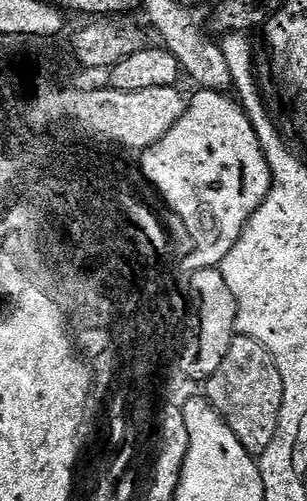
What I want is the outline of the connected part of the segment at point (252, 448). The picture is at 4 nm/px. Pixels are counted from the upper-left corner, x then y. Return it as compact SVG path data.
M238 335L228 349L228 357L220 361L220 369L206 380L204 390L205 398L220 413L228 429L236 433L236 441L244 445L249 455L261 457L268 445L272 445L272 437L276 437L284 401L284 381L272 353L251 335Z

